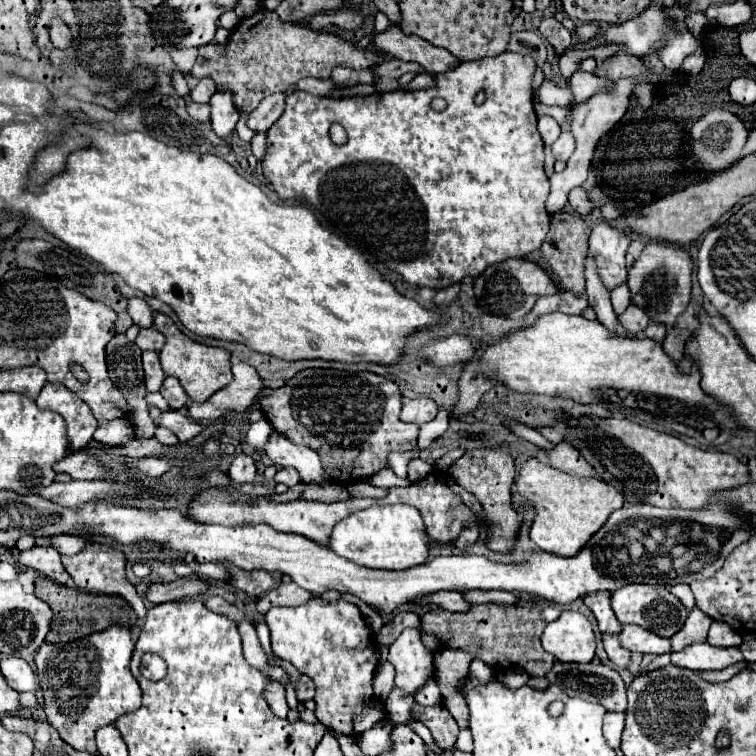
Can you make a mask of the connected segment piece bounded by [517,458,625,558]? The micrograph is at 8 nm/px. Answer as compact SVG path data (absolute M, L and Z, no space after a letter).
M531 458L517 478L517 492L527 498L535 510L531 540L539 550L559 556L573 556L585 548L589 538L607 522L609 514L623 506L623 496L607 482L595 478L569 476L549 464Z

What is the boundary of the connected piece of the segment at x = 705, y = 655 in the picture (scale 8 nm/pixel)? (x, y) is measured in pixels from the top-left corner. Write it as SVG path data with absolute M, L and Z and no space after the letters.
M707 642L691 644L683 652L671 654L671 664L685 666L689 670L723 670L741 660L743 654L739 648L715 650L715 646L707 646Z

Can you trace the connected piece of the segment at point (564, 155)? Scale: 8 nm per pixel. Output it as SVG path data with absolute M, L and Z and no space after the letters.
M563 130L561 136L557 138L557 142L551 148L553 148L553 154L555 154L557 160L567 160L573 154L573 150L575 150L573 134L569 130Z

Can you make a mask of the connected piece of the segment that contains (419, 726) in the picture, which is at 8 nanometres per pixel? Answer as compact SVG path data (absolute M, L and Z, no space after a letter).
M420 721L409 722L409 724L407 725L412 728L424 740L424 742L430 747L430 749L435 754L442 754L443 750L436 746L430 730L423 723L421 723Z

